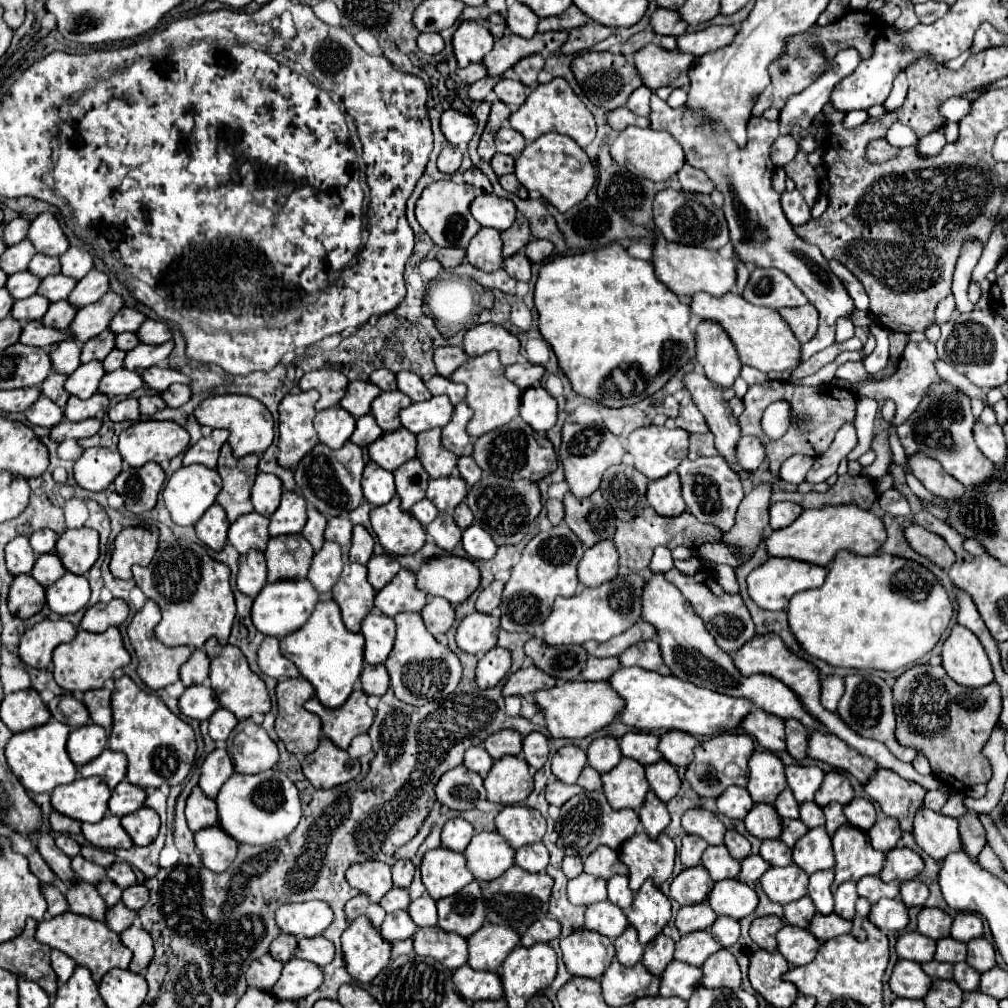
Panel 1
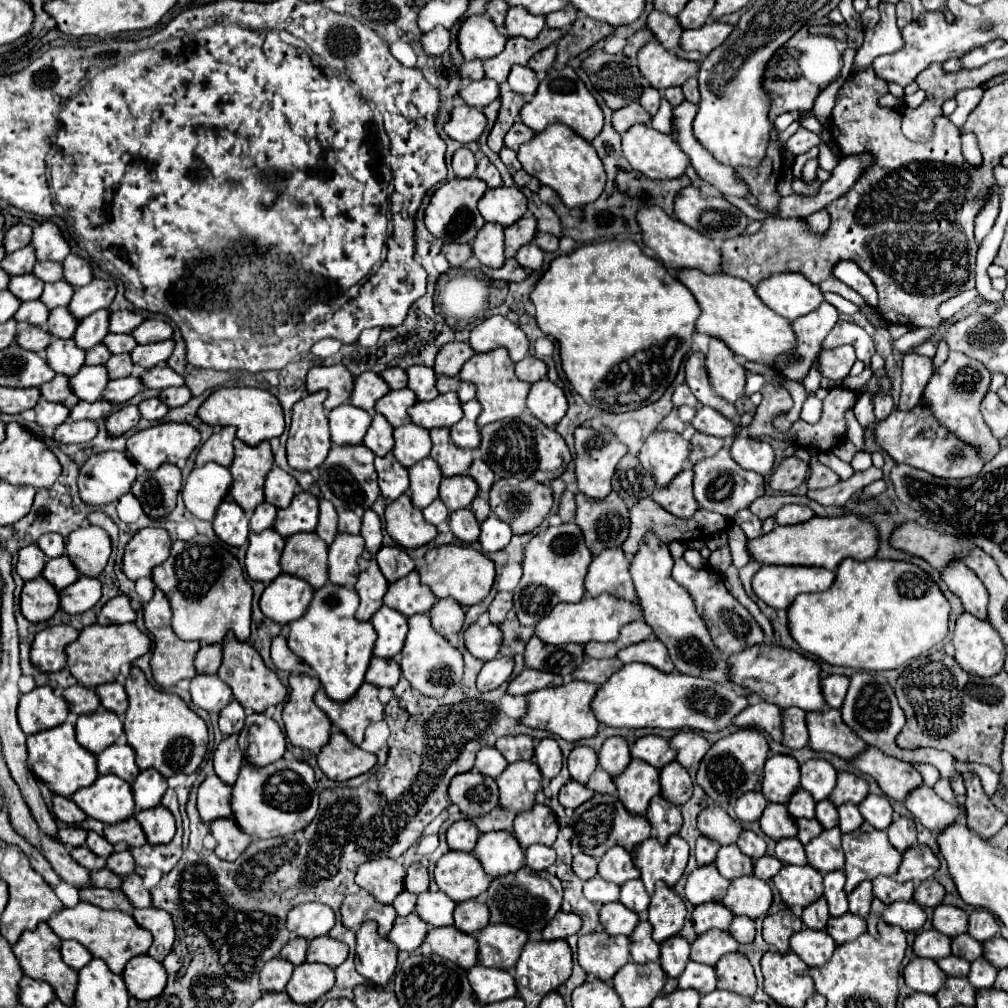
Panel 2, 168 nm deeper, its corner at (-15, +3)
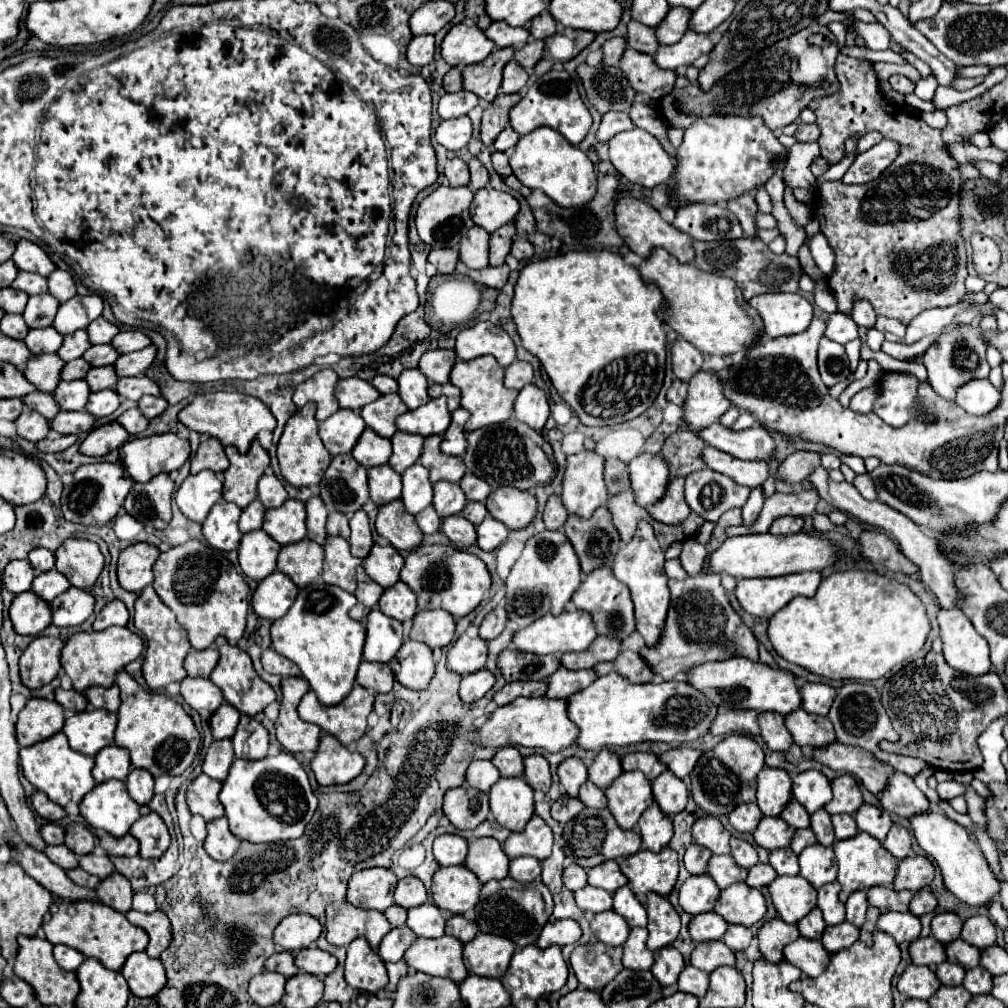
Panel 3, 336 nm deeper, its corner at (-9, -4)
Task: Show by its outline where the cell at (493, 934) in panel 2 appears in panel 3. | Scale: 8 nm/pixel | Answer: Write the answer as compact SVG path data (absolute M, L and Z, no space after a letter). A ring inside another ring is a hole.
M478 933L470 943L464 945L464 961L468 963L470 973L500 979L508 969L514 949L516 945L510 943L510 939Z

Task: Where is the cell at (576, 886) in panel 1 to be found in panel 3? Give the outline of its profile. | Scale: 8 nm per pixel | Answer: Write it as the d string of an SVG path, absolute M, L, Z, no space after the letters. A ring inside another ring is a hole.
M586 885L580 891L576 891L574 899L582 911L600 913L612 909L612 895L604 889L594 889L592 885Z

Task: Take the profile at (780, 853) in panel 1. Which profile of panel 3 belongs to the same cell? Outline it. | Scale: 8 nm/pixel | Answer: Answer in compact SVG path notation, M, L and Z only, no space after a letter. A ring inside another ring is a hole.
M790 847L770 851L770 865L778 875L798 875L798 857Z

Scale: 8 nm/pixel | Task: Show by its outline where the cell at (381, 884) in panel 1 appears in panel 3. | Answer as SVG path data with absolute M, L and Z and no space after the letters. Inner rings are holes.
M374 867L358 871L348 883L348 901L360 909L386 911L394 903L394 887L398 879L392 869Z

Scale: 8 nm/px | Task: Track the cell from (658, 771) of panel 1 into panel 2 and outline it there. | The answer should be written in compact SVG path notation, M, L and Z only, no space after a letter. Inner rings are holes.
M676 760L666 764L660 770L660 786L662 796L670 800L672 804L684 804L692 796L692 780L684 766L680 766Z

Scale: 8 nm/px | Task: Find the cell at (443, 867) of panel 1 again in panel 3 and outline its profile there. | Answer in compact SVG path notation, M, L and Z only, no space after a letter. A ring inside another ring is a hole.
M464 865L440 867L434 873L432 897L440 909L450 911L452 915L464 915L474 909L478 903L482 883L478 877Z

